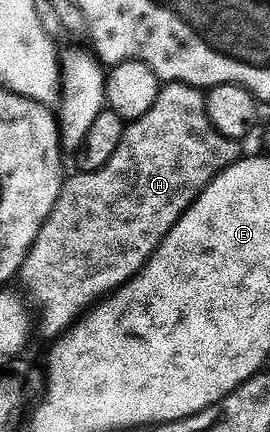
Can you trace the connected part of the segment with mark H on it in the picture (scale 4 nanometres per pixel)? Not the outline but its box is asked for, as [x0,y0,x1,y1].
[20,83,243,342]

